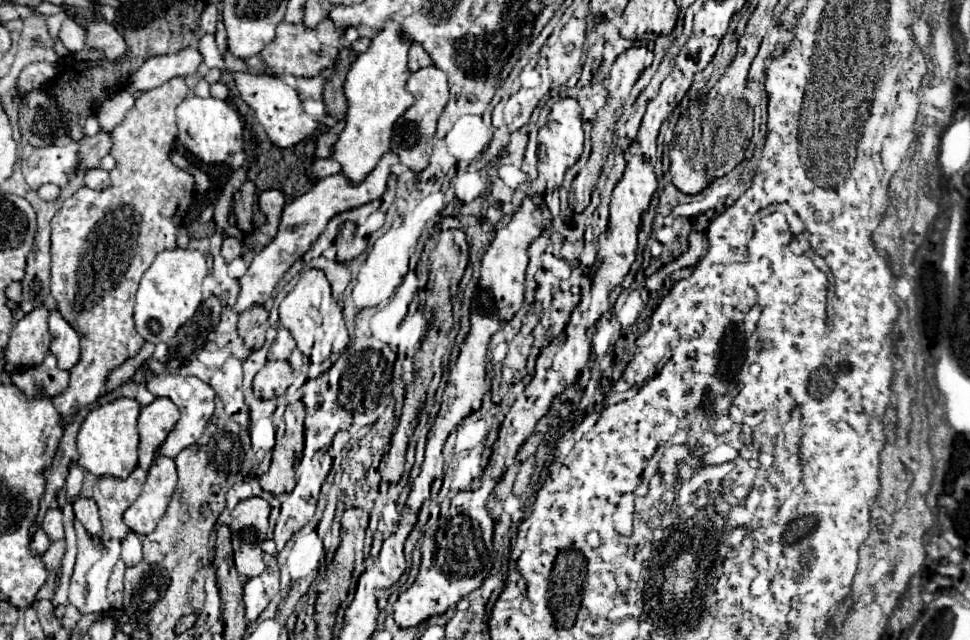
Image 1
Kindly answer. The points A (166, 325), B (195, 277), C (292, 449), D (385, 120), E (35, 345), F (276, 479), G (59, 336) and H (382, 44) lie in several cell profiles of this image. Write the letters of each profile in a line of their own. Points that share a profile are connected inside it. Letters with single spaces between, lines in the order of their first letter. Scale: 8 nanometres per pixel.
A B
C F
D H
E
G

